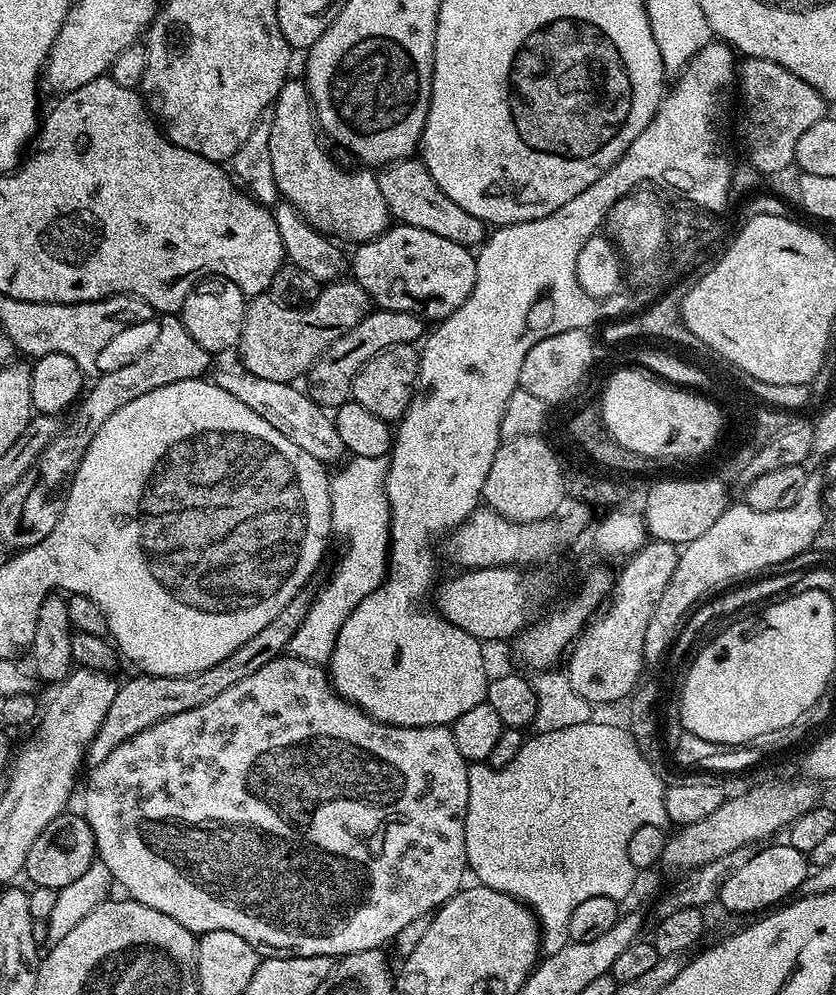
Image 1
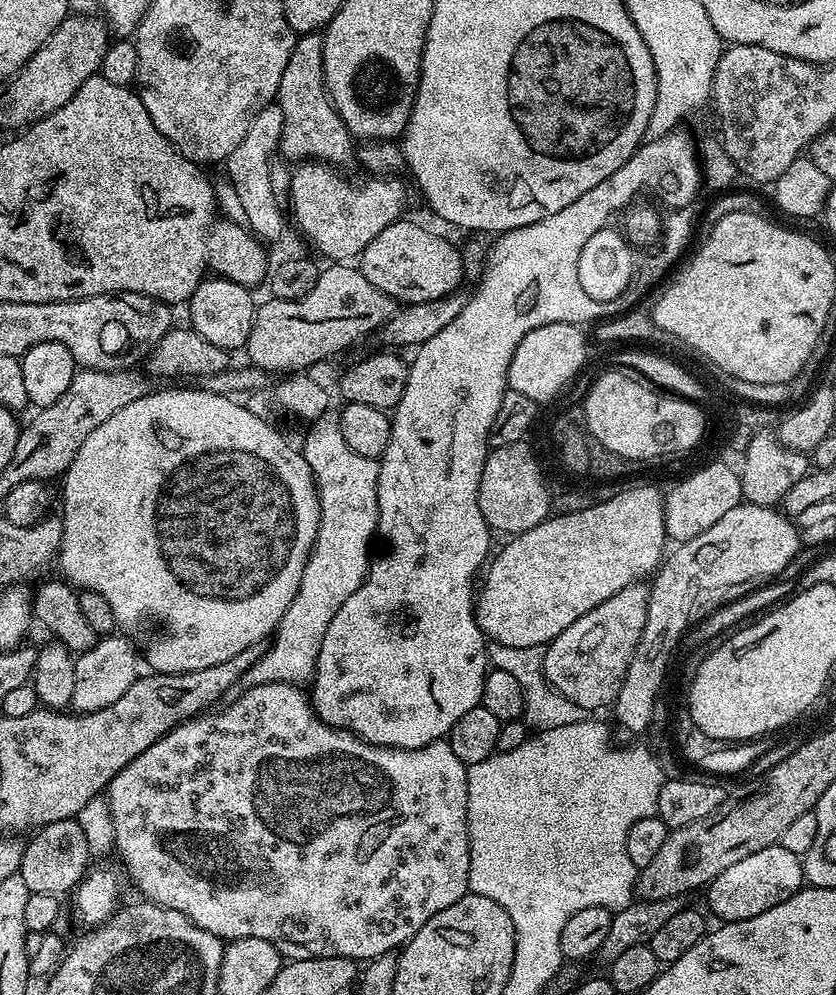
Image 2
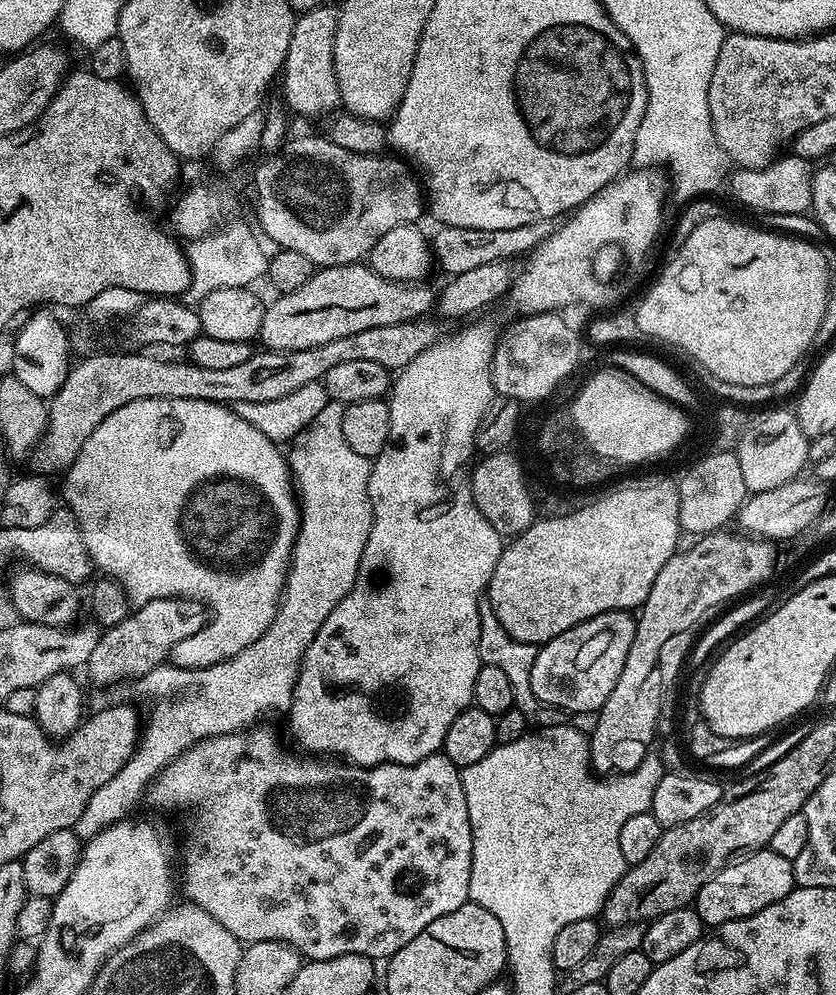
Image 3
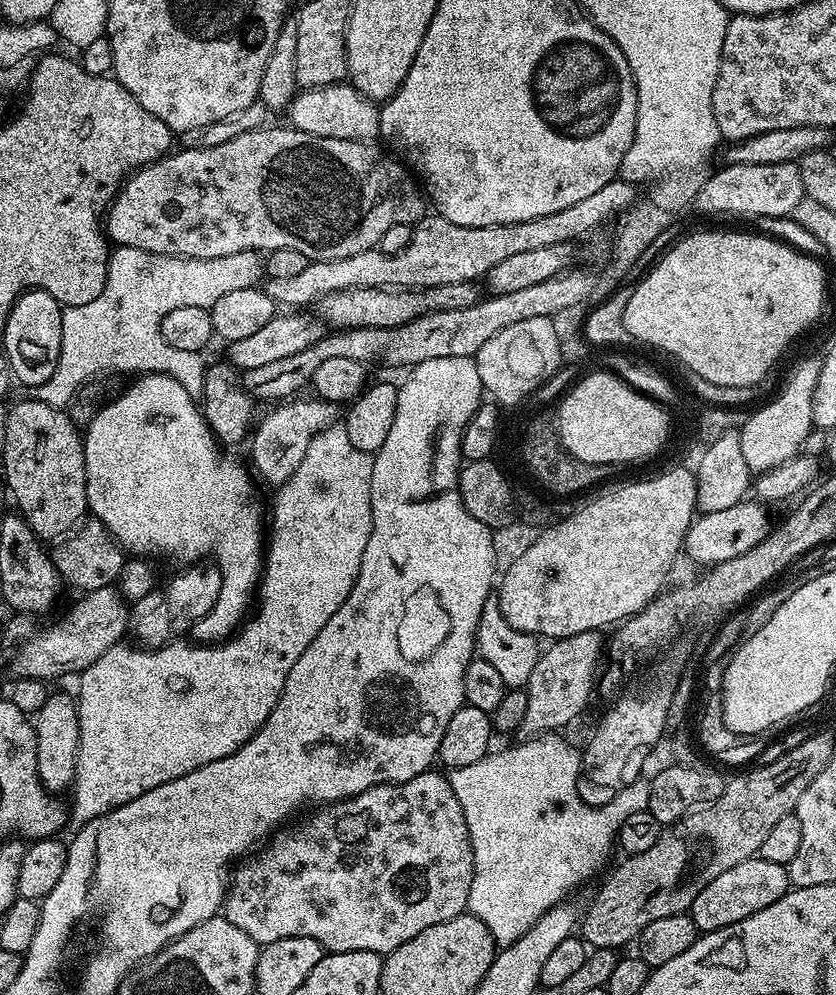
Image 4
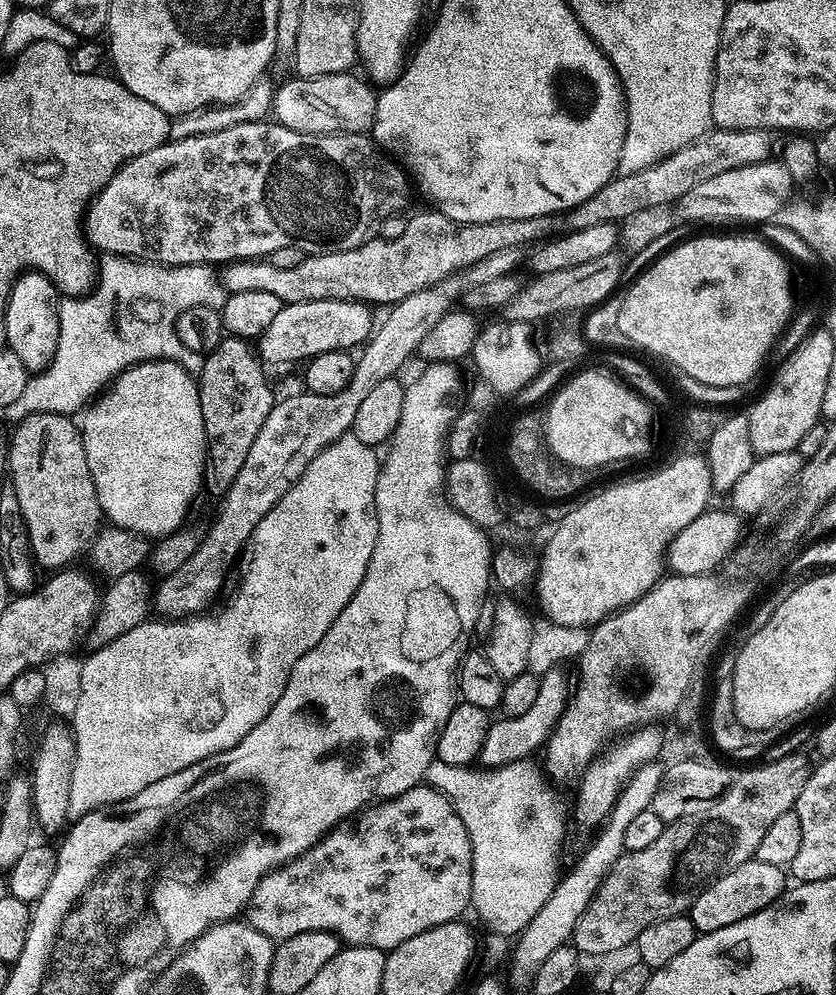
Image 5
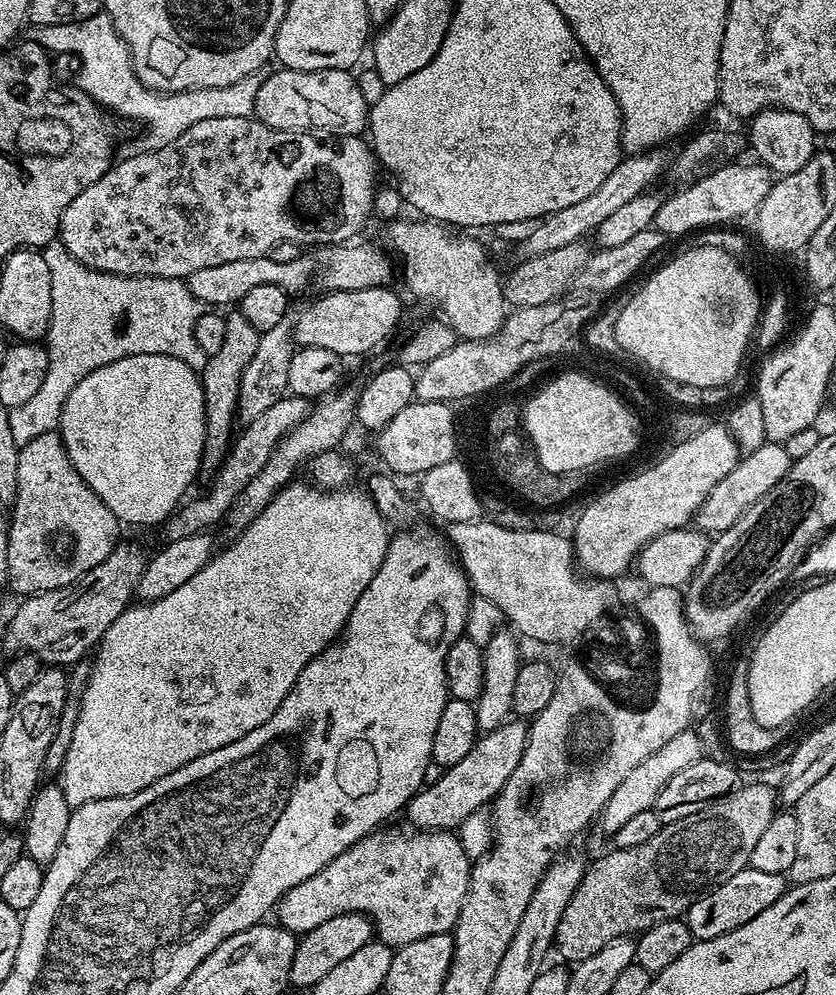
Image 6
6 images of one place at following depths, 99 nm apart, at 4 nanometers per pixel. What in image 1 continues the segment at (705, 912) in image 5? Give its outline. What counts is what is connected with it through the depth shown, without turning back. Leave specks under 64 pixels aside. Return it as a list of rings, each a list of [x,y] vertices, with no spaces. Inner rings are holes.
[[[786,842],[776,843],[769,843],[767,846],[753,851],[750,862],[738,866],[738,870],[734,870],[734,874],[730,874],[730,878],[726,878],[718,897],[719,907],[724,907],[728,912],[764,914],[783,905],[785,901],[795,897],[803,889],[810,871],[810,861],[807,855],[794,850],[794,846],[790,846]]]

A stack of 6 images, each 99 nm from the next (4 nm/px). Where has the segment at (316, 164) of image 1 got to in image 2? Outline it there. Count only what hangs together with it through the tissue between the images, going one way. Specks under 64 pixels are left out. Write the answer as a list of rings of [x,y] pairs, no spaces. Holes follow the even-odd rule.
[[[305,32],[297,35],[296,45],[290,54],[290,62],[286,62],[286,71],[282,73],[282,82],[276,91],[275,103],[280,105],[282,114],[284,115],[284,125],[280,134],[280,147],[278,149],[279,155],[288,162],[327,162],[333,166],[341,166],[340,164],[353,163],[356,160],[356,148],[354,147],[354,137],[348,133],[348,127],[342,122],[342,118],[338,114],[338,110],[334,110],[332,100],[328,96],[328,91],[324,85],[324,37],[320,32]]]

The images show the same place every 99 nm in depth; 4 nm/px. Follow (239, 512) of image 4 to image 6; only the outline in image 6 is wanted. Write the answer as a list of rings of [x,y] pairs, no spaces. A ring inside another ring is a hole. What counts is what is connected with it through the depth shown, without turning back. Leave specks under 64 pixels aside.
[[[134,354],[86,374],[70,390],[58,431],[74,470],[110,506],[117,520],[125,525],[160,526],[185,499],[184,491],[191,486],[192,479],[200,476],[205,418],[204,391],[193,368],[166,354]]]

